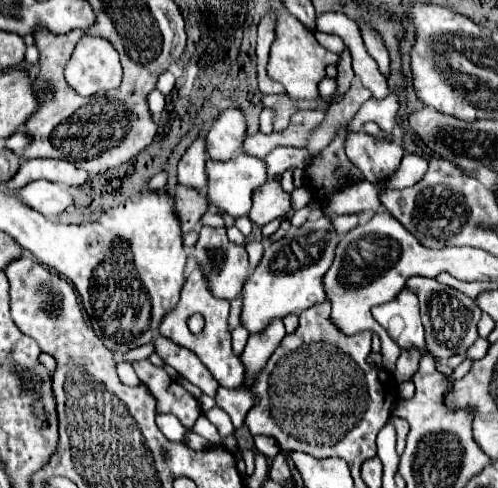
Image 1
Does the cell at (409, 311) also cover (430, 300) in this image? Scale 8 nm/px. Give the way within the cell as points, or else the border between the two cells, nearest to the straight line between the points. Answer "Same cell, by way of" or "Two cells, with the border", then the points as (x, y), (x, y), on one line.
Two cells, with the border (406, 288), (413, 291), (418, 297), (424, 336), (426, 336), (426, 348), (429, 349), (429, 353)

